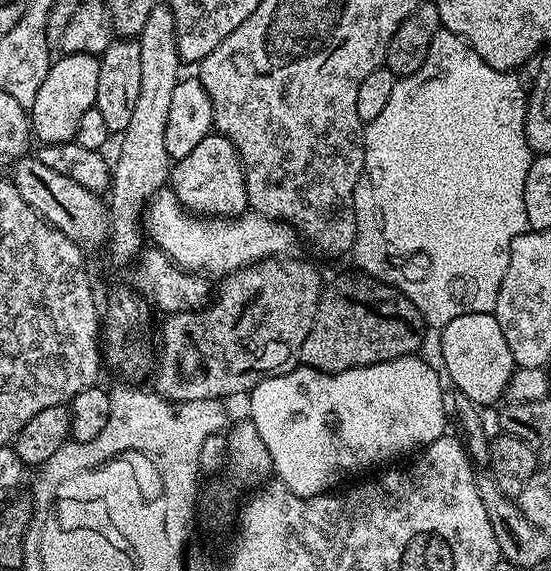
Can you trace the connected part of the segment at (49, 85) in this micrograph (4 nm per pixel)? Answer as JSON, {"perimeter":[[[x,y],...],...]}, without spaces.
{"perimeter":[[[63,54],[52,63],[50,70],[45,74],[45,82],[41,82],[41,90],[37,90],[37,98],[29,106],[31,118],[31,131],[34,139],[40,145],[69,144],[74,141],[77,126],[81,123],[81,114],[95,106],[97,98],[97,70],[99,69],[99,56],[89,54]]]}

